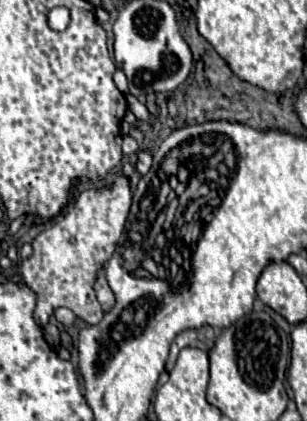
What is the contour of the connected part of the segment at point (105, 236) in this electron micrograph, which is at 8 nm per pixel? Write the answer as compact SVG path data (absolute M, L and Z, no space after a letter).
M118 173L112 181L112 187L82 191L74 207L32 241L34 253L22 261L20 273L24 285L36 293L34 319L40 327L48 325L58 307L68 307L90 325L96 325L102 319L104 311L96 299L94 283L98 279L98 271L106 265L116 249L130 211L130 203L130 179L124 173Z

